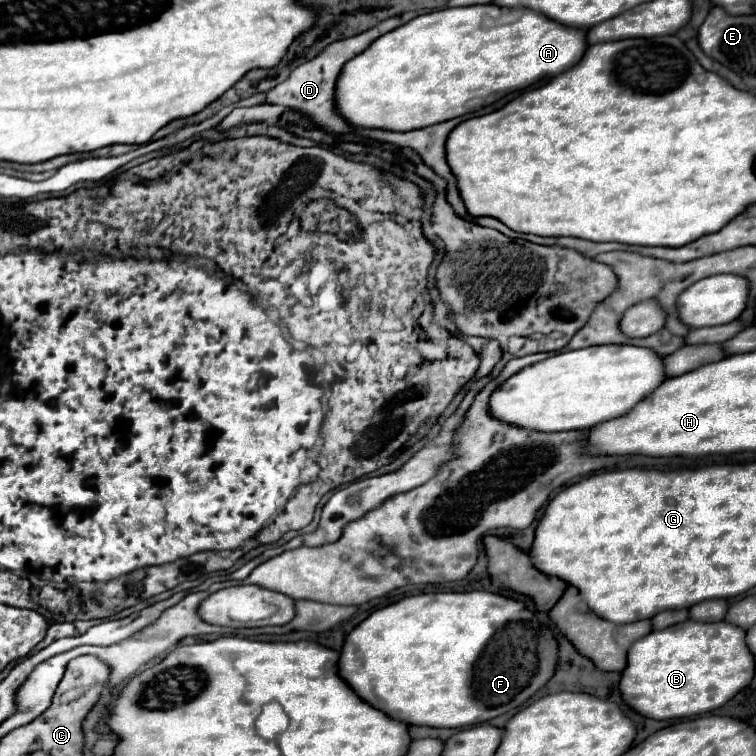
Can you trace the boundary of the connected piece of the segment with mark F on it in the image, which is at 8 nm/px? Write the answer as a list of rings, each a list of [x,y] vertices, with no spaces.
[[[434,592],[402,598],[372,612],[346,638],[338,676],[370,706],[410,726],[464,728],[488,722],[526,702],[554,674],[558,644],[522,602],[492,592]]]

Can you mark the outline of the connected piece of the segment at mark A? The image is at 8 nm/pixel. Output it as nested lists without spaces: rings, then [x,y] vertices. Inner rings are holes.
[[[494,4],[444,8],[416,16],[408,24],[402,24],[402,28],[386,32],[386,36],[374,40],[366,52],[346,62],[336,80],[334,106],[338,114],[356,128],[380,128],[392,132],[418,130],[470,114],[510,92],[540,82],[542,76],[562,74],[572,68],[584,52],[586,30],[566,28],[526,8],[512,10]]]

